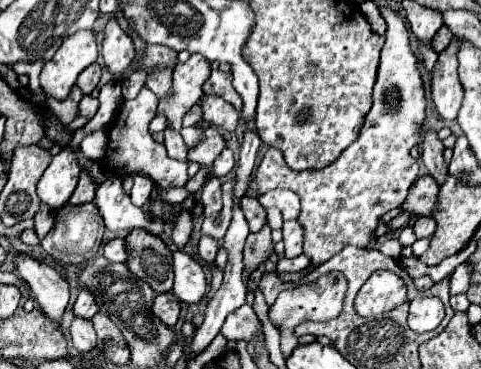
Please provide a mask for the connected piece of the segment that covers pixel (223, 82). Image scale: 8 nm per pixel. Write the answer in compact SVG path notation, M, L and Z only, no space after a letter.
M213 70L209 80L205 82L203 86L203 94L215 94L225 98L229 104L233 104L237 110L243 108L243 102L241 102L241 96L235 94L233 86L231 86L231 74L225 74L221 70Z

